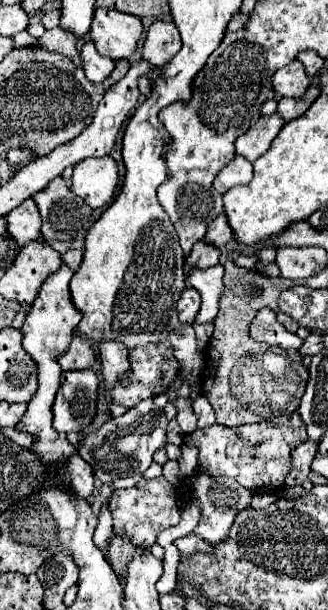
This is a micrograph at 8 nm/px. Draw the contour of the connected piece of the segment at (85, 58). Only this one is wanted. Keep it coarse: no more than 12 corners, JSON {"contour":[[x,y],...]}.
{"contour":[[95,44],[81,48],[83,70],[91,82],[103,82],[113,60],[101,56]]}

